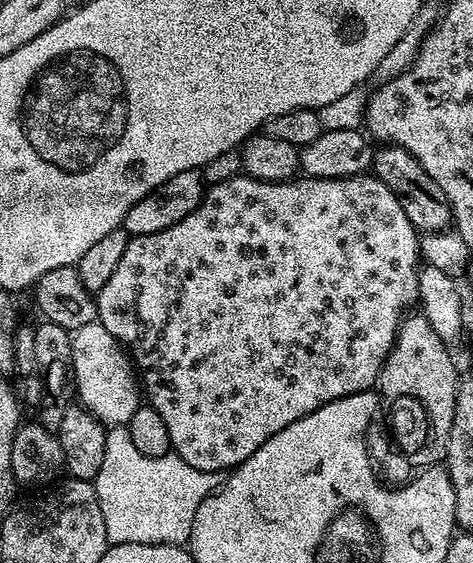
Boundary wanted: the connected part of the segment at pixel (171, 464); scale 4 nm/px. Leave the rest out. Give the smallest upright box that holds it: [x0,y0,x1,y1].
[94,427,221,545]

